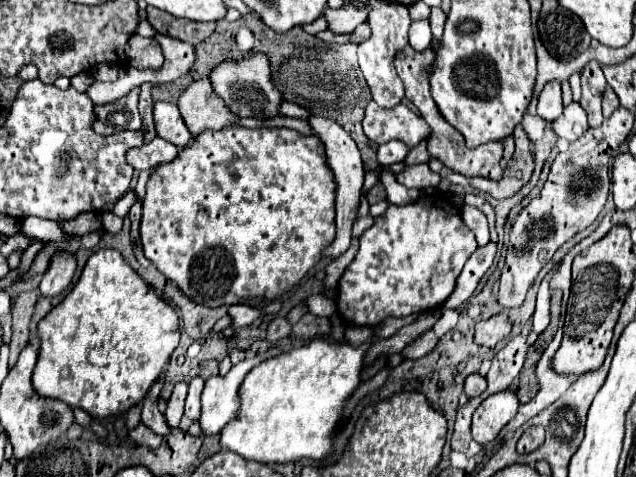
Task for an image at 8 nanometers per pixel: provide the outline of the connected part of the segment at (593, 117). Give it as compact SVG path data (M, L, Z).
M592 60L582 70L582 100L580 106L588 114L588 124L592 128L602 124L602 92L606 90L606 78L602 76L602 66Z

